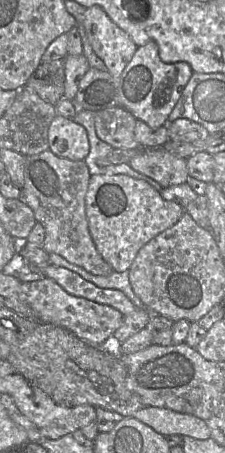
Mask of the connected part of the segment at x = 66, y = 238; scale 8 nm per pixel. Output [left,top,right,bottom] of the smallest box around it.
[21,149,114,276]

